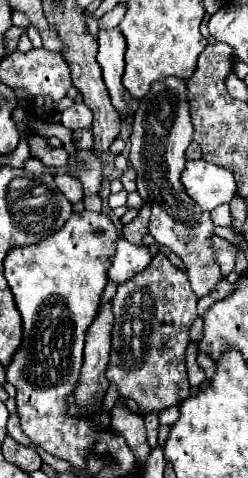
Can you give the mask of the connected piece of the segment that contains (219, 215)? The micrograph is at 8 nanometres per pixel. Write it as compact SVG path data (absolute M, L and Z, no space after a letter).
M222 204L211 212L211 219L215 226L229 227L232 225L232 217L229 204Z

